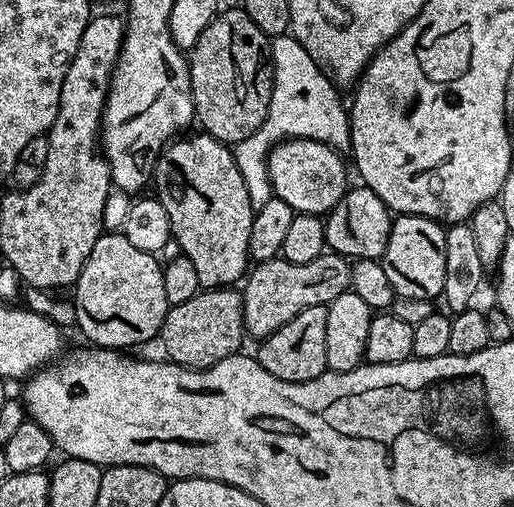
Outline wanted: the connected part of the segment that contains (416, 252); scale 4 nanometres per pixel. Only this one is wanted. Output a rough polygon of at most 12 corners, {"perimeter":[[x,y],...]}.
{"perimeter":[[398,216],[380,260],[399,297],[441,297],[445,229]]}

